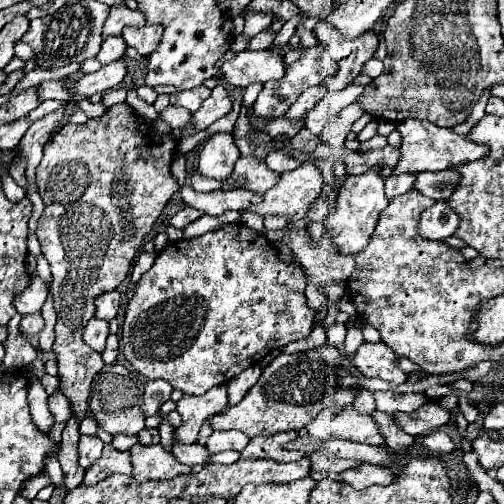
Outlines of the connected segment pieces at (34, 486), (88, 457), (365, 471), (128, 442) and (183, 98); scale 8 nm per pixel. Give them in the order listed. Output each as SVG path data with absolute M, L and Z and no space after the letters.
M39 473L39 475L35 475L35 477L31 477L31 479L27 479L27 481L23 483L23 487L21 487L21 495L27 497L29 501L33 501L35 495L37 495L43 487L47 487L47 485L51 485L49 475L47 475L47 473Z
M81 437L79 441L79 465L83 469L89 469L99 457L101 457L101 451L103 451L103 441L99 437Z
M363 463L357 469L343 471L341 475L343 475L343 481L355 489L365 489L369 485L389 485L395 479L391 469L383 469L371 463Z
M115 435L111 445L113 445L117 451L129 451L137 441L139 441L137 435Z
M201 85L201 87L189 89L189 91L177 91L177 93L173 93L169 99L171 99L171 105L185 107L187 111L195 113L209 95L211 95L211 89L207 89L205 85Z

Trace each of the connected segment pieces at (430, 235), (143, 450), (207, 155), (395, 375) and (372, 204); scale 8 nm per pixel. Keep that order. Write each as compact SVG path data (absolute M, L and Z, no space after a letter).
M435 203L423 211L419 221L419 235L425 239L447 239L457 231L459 217L447 203Z
M137 443L131 449L131 459L133 459L133 479L139 483L147 479L173 479L177 475L191 473L191 467L173 459L173 455L165 451L163 445L147 447Z
M215 133L201 149L199 153L199 165L197 171L203 177L211 179L227 179L235 167L235 161L239 159L239 151L233 143L231 133Z
M383 341L379 343L361 343L353 361L351 361L365 377L379 377L391 381L395 385L407 381L407 373L403 373L397 365L397 355Z
M371 169L361 175L349 175L343 187L339 189L335 211L327 217L325 225L331 231L333 241L337 245L343 245L341 251L345 255L357 255L367 247L381 211L389 205L389 199L385 197L385 189L383 189L383 181L385 179L379 175L379 169Z

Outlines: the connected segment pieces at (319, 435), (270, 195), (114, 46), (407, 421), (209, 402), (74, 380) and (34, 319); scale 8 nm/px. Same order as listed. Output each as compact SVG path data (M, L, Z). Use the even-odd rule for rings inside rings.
M353 407L343 409L335 417L325 417L319 413L307 427L307 433L319 441L329 439L349 439L365 445L385 445L385 437L381 435L377 423L369 415L357 413Z
M311 163L299 165L295 171L283 173L279 183L263 195L263 203L251 207L259 215L281 213L291 221L305 219L313 201L323 193L325 181L319 169Z
M109 37L109 39L105 39L105 41L103 41L103 45L101 45L101 51L99 51L97 59L99 59L103 65L113 63L113 61L117 61L117 59L121 59L121 57L123 57L125 47L127 47L127 45L125 45L125 41L123 41L121 37Z
M429 401L425 407L419 407L417 413L401 413L395 415L395 421L399 427L403 427L413 437L425 437L431 431L447 425L451 421L451 413L443 409L439 403Z
M213 387L205 395L183 395L183 399L177 403L177 413L181 415L183 423L179 429L175 429L179 443L195 443L197 433L203 425L203 421L217 411L223 411L227 407L227 387Z
M127 103L111 107L99 121L89 121L87 125L63 125L43 149L43 159L37 167L37 191L45 203L45 211L39 219L37 239L53 275L51 297L57 313L57 337L53 351L59 363L61 391L71 403L71 411L77 421L87 415L91 381L105 365L101 355L83 343L83 329L95 315L97 295L117 289L127 279L145 235L149 235L153 223L179 189L175 177L171 175L175 149L177 141L171 135L155 133L153 125L139 119L135 109Z
M33 313L33 315L27 315L27 317L23 317L23 321L21 321L21 331L23 331L23 335L29 335L29 337L33 337L33 335L37 335L41 329L43 329L43 317L41 317L41 313Z

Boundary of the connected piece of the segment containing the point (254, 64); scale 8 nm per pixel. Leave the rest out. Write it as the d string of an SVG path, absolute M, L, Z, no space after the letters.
M269 49L243 51L221 65L221 75L233 87L249 87L257 81L267 83L271 79L281 79L285 75L285 65L283 57Z

